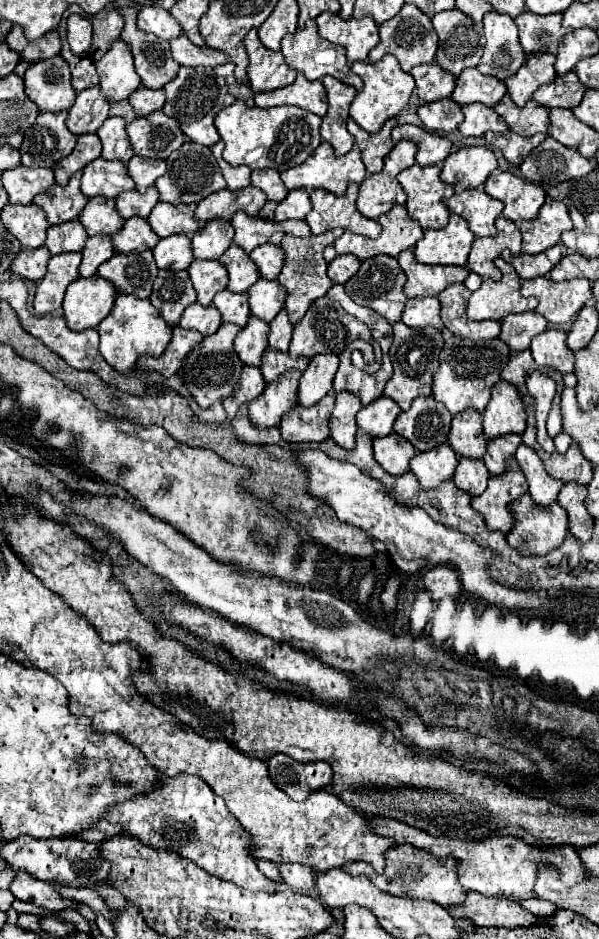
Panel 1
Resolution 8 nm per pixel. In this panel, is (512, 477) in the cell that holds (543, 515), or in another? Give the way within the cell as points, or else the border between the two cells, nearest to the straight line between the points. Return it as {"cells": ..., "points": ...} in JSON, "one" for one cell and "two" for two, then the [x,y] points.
{"cells":"two","points":[[506,535],[514,524],[510,505],[521,498],[523,494],[528,493]]}

